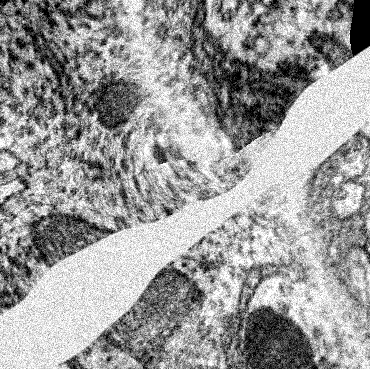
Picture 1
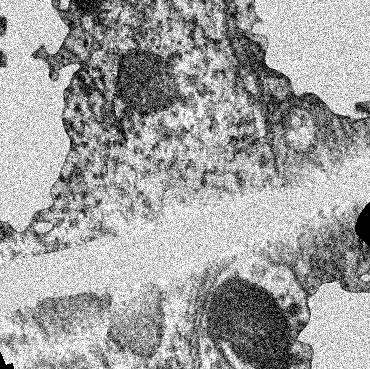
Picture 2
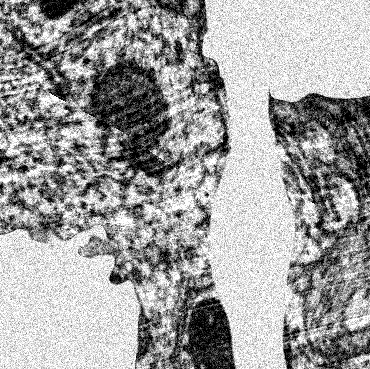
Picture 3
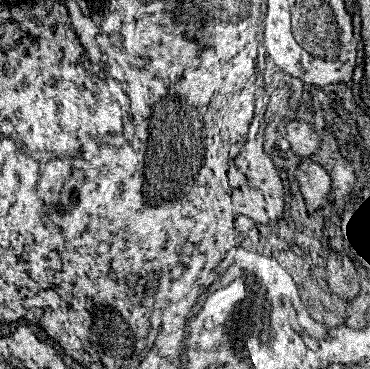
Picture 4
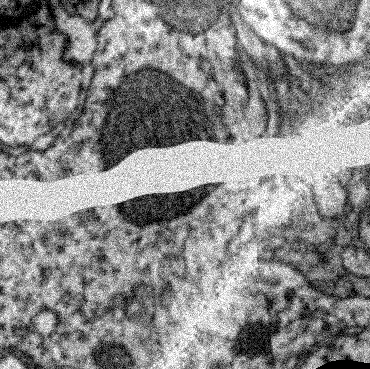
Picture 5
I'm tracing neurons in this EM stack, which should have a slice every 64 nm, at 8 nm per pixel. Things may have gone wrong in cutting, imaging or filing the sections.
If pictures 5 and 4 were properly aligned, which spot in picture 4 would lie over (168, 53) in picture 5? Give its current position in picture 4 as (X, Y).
(192, 76)

